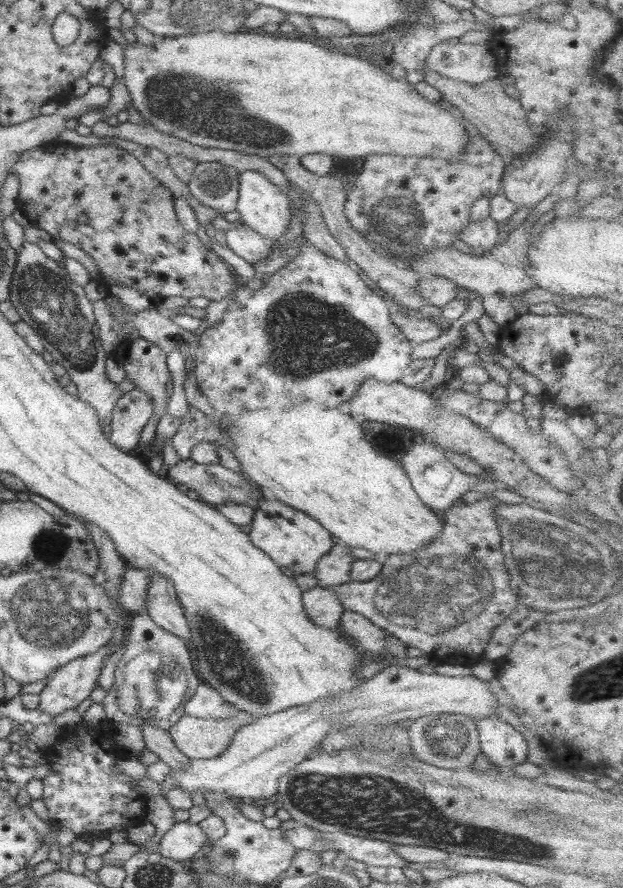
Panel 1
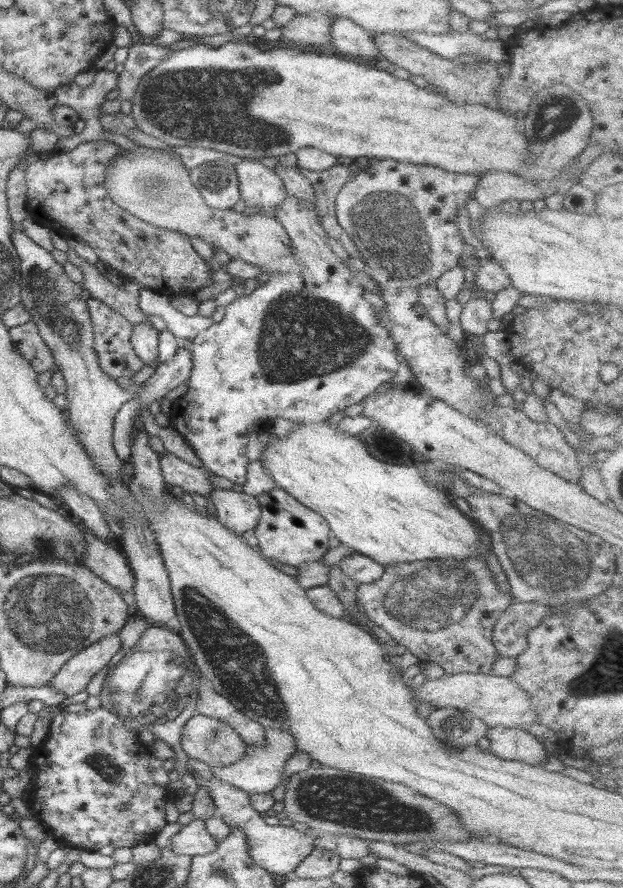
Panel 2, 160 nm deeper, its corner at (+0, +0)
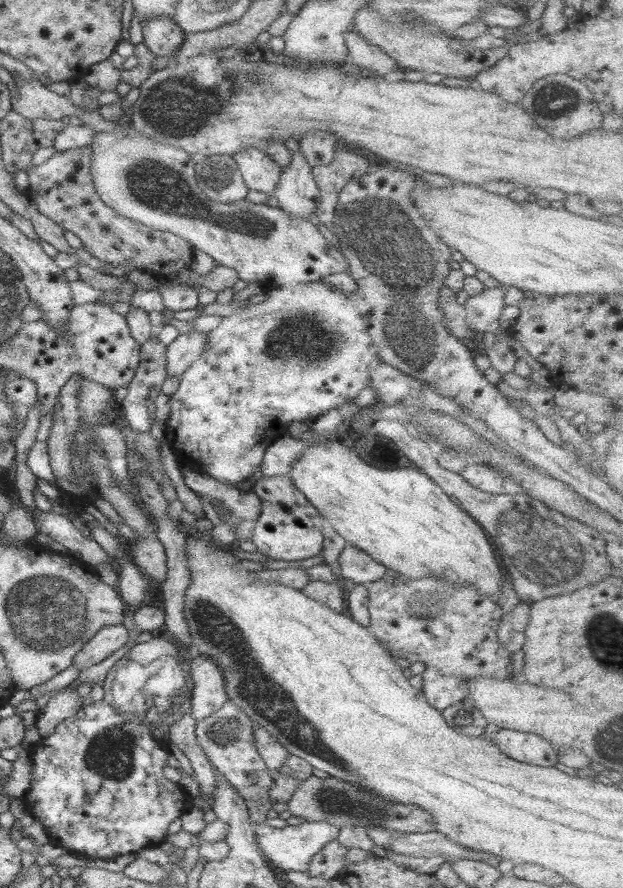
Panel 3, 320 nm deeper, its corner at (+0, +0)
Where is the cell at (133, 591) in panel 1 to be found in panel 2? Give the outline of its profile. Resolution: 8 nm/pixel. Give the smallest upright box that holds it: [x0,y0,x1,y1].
[83,531,136,593]

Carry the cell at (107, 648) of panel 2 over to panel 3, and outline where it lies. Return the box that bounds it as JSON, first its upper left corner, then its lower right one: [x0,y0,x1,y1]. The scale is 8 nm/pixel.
[73,625,130,668]

